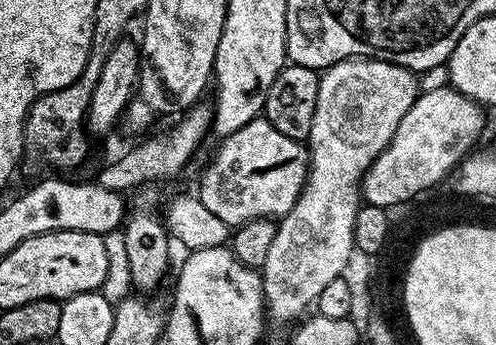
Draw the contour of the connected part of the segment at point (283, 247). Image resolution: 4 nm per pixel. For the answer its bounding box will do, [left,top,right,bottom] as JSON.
[262,58,418,324]

